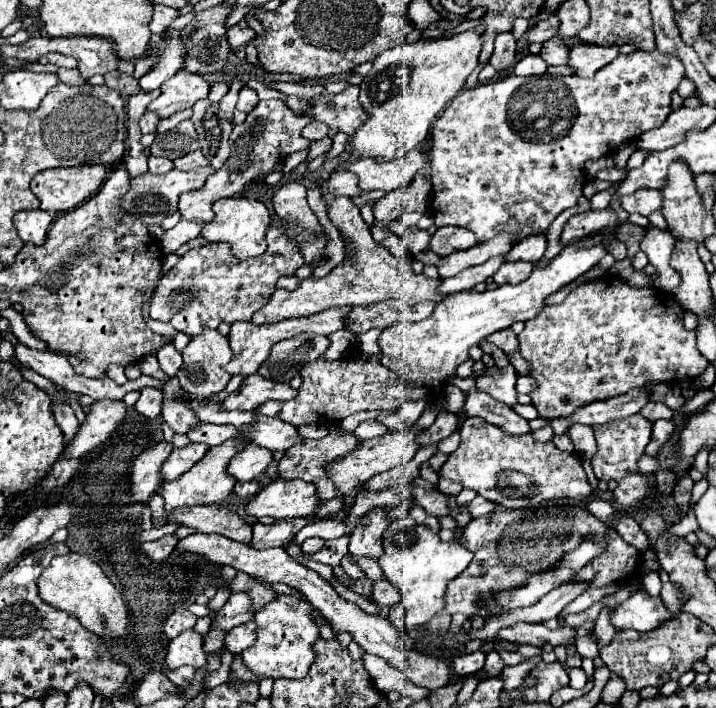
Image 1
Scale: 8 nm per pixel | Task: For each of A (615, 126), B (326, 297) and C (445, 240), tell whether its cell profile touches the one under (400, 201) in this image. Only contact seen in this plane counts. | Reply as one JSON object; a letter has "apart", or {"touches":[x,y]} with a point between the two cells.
{"A":{"touches":[432,197]},"B":{"touches":[375,241]},"C":"apart"}

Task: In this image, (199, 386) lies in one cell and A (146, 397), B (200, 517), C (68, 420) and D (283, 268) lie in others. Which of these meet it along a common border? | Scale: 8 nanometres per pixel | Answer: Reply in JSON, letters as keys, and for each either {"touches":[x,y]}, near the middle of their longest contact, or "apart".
{"A":"apart","B":"apart","C":"apart","D":{"touches":[201,330]}}

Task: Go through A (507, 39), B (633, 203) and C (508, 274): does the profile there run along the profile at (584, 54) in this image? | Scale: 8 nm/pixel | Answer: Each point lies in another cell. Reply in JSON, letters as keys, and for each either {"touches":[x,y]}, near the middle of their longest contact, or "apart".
{"A":"apart","B":"apart","C":"apart"}

